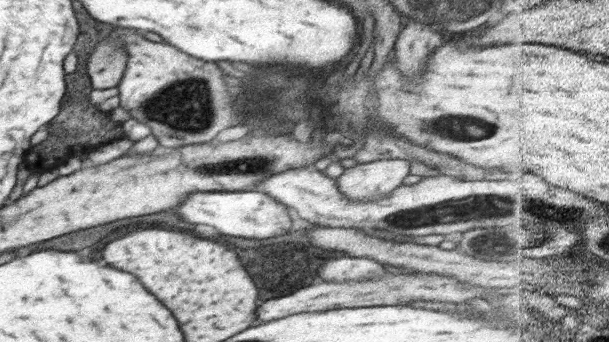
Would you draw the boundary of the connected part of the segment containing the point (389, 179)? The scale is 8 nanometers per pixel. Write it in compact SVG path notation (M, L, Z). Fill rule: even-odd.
M382 159L346 168L335 180L349 199L368 201L390 195L410 173L406 159Z

